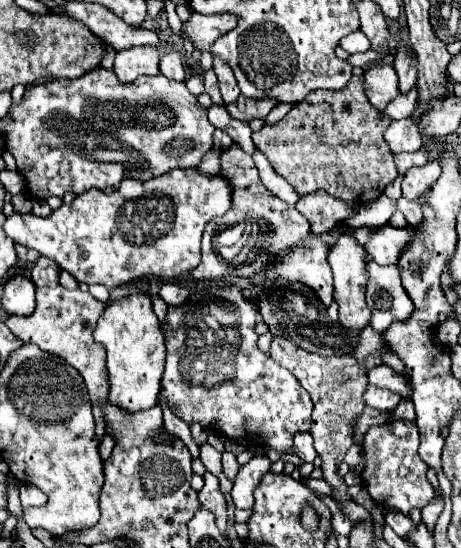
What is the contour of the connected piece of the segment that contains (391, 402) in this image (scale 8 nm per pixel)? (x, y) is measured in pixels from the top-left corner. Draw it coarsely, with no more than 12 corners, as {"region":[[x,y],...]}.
{"region":[[368,386],[364,402],[376,410],[394,410],[400,394]]}

